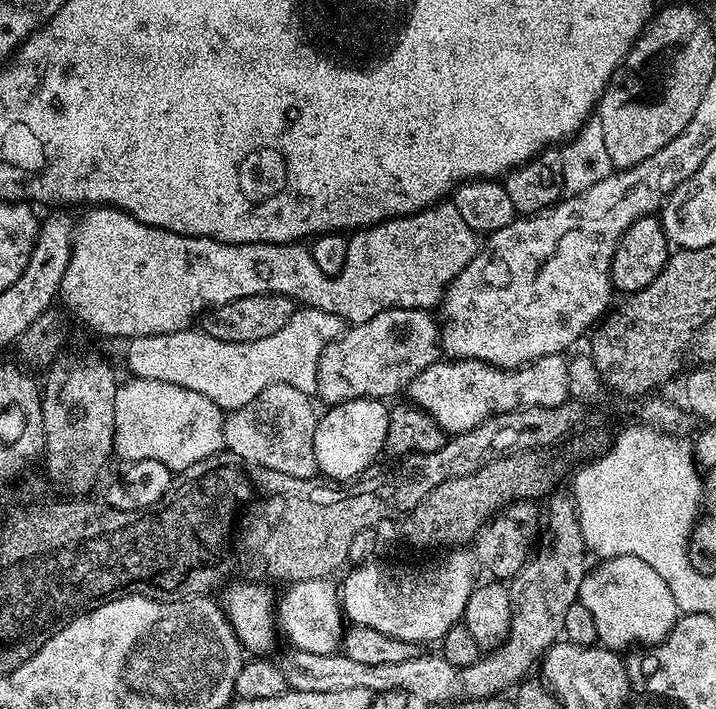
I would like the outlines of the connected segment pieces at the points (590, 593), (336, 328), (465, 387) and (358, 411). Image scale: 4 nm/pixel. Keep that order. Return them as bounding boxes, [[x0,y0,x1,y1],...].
[[578,556,678,650],[126,306,343,412],[406,355,568,436],[314,397,390,482]]

